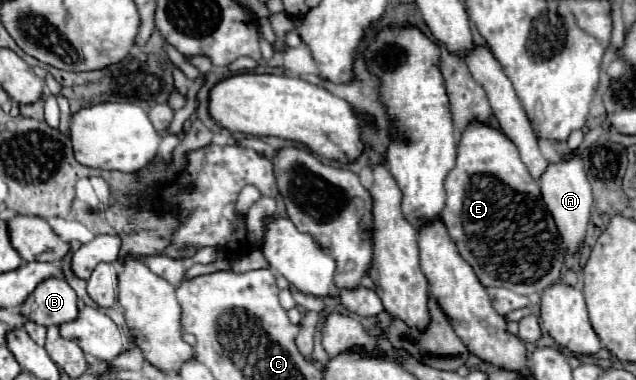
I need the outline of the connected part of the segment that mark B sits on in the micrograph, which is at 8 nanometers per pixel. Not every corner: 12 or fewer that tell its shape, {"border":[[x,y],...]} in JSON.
{"border":[[45,280],[19,308],[31,322],[77,320],[79,298],[65,280]]}

